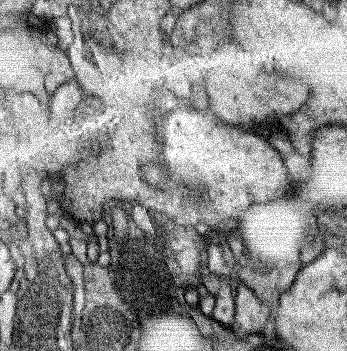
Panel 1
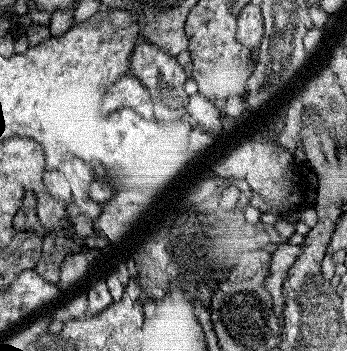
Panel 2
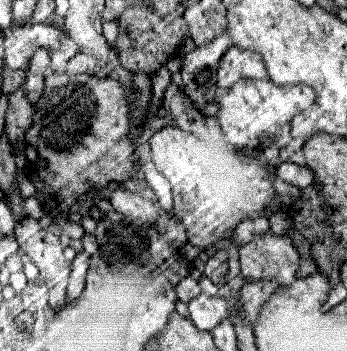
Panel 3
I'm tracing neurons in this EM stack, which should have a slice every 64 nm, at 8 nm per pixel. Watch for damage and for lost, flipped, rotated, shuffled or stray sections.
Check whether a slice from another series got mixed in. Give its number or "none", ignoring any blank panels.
none

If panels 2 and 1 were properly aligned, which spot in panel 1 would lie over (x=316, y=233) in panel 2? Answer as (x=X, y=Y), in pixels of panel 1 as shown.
(x=48, y=238)

